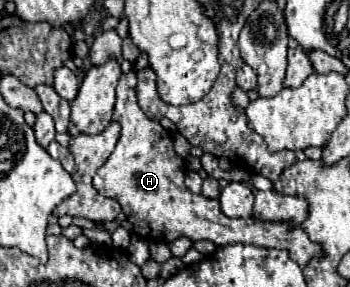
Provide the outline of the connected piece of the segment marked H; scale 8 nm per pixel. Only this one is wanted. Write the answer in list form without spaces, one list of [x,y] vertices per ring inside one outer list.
[[[127,72],[121,76],[117,86],[117,102],[113,108],[113,120],[121,124],[119,142],[109,160],[93,176],[93,186],[99,194],[115,198],[127,220],[133,224],[133,232],[143,240],[173,242],[175,238],[187,236],[193,242],[211,240],[215,246],[227,244],[253,244],[261,248],[281,248],[291,252],[301,268],[309,258],[321,254],[321,246],[311,242],[301,226],[285,226],[283,222],[261,222],[255,218],[229,218],[221,212],[219,200],[193,194],[183,184],[185,160],[173,150],[173,140],[163,126],[143,114],[135,96],[137,76]]]

